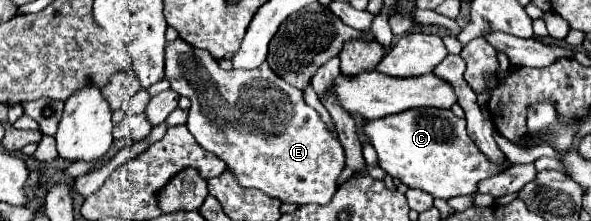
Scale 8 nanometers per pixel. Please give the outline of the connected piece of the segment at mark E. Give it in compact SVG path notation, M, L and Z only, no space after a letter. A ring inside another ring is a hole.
M178 37L166 45L166 79L176 93L186 95L192 101L186 123L188 131L194 135L200 147L220 157L228 169L232 169L242 187L260 189L270 197L278 197L280 201L294 205L330 203L338 187L338 177L346 167L340 139L320 119L320 113L306 105L302 91L272 73L268 63L262 63L252 71L224 71L210 53L186 45L186 41L180 41Z

